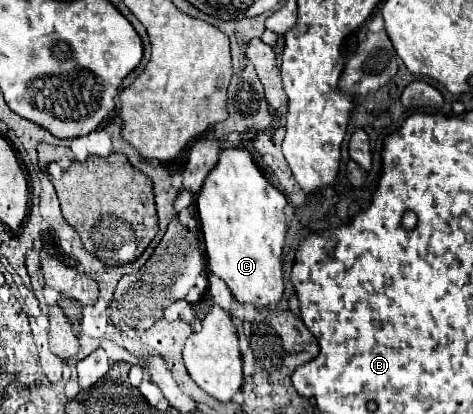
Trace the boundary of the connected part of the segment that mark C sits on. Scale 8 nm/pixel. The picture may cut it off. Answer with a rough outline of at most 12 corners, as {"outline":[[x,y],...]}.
{"outline":[[221,149],[195,203],[209,271],[277,305],[287,199]]}

